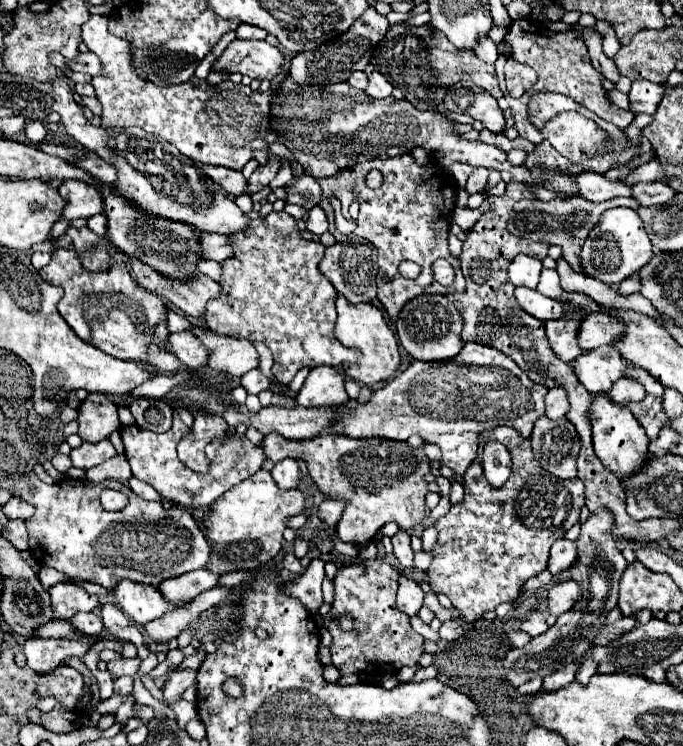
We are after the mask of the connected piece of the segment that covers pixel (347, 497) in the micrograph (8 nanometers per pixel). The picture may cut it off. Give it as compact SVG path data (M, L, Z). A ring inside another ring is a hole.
M332 432L332 434L318 436L314 440L294 440L294 442L282 438L280 434L268 434L262 440L262 448L266 450L266 456L272 462L280 462L284 458L304 460L318 490L330 500L346 502L346 508L340 518L340 526L336 526L336 534L340 530L342 542L350 542L350 544L362 548L362 546L370 544L374 540L374 536L378 534L378 530L388 522L396 522L402 530L412 530L426 518L424 496L428 494L428 482L424 480L424 476L430 474L430 460L426 456L422 460L418 460L418 456L422 456L422 450L424 450L422 446L410 448L406 442L398 442L398 440L390 440L390 438L360 438L358 440L358 438L350 438L350 436Z

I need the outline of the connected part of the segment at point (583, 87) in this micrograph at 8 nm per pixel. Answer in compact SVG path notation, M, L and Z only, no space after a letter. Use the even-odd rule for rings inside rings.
M514 20L510 24L506 36L504 36L504 42L510 46L510 52L512 52L514 60L532 66L536 70L536 74L538 74L538 82L522 98L518 98L518 100L508 98L514 122L516 122L516 126L520 130L526 130L524 126L530 126L528 124L528 102L536 92L564 94L564 96L572 98L574 102L578 102L580 106L592 110L600 118L616 124L622 130L628 128L628 124L634 120L632 112L614 106L606 98L606 90L602 86L604 76L590 64L588 50L584 46L584 42L580 38L576 38L576 32L572 32L572 30L554 32L554 30L548 30L542 22L536 22L536 20Z

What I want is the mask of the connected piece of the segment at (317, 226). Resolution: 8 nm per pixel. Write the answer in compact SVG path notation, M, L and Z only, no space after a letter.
M314 206L310 212L308 212L308 222L306 222L306 228L314 234L322 234L322 230L328 230L328 220L326 220L326 214L320 206Z

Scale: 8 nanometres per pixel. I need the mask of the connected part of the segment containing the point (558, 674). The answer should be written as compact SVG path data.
M574 660L572 666L566 666L566 670L556 670L554 674L546 676L544 684L542 684L542 690L544 692L556 692L556 690L568 686L570 682L574 682L574 678L576 678L576 662L578 660Z

